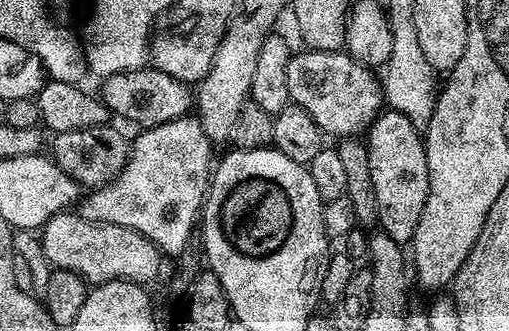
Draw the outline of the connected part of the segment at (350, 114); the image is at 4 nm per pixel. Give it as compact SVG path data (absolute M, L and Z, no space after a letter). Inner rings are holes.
M302 49L299 55L298 52L291 54L288 61L288 93L291 104L304 108L327 136L361 136L373 125L384 107L379 76L363 63L357 63L345 50Z

